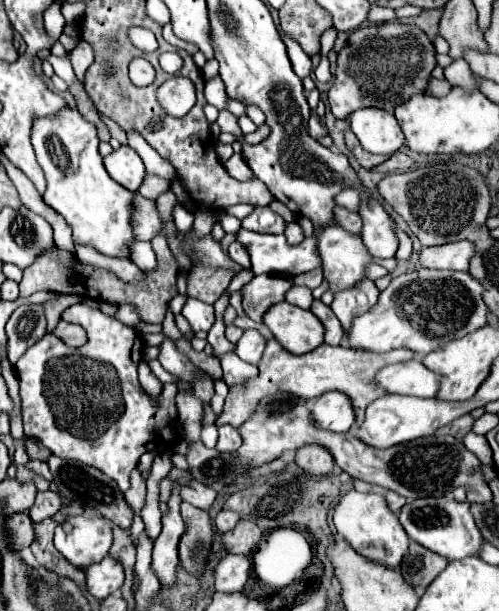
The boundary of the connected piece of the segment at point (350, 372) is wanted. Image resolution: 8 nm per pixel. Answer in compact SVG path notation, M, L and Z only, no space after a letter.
M270 339L270 341L266 341L262 363L258 365L260 375L256 379L250 379L250 383L246 383L246 387L230 387L224 409L218 415L218 419L214 421L214 425L216 427L220 427L220 425L238 427L240 423L244 423L254 413L258 399L262 399L266 395L274 395L278 391L286 391L286 393L298 395L302 399L312 399L312 397L318 397L326 391L342 391L354 403L356 425L362 425L364 411L374 401L372 383L376 379L376 373L386 365L406 361L412 357L416 357L416 355L412 351L406 351L406 349L394 349L390 353L376 353L376 351L364 351L364 349L342 347L342 345L332 347L326 343L322 343L320 347L316 347L314 351L310 351L306 355L290 355L278 345L278 341Z

